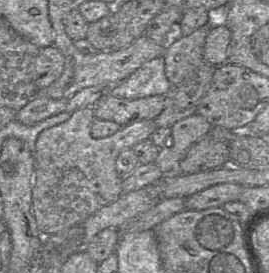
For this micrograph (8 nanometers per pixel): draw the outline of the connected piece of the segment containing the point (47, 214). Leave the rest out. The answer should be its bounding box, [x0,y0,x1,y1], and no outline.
[32,107,158,237]

